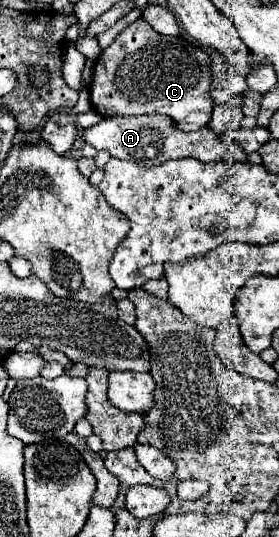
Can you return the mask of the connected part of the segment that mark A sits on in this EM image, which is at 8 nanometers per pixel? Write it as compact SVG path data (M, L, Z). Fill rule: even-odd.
M157 114L103 118L99 124L83 130L81 138L97 150L107 150L113 158L131 160L147 168L159 166L167 160L179 160L179 158L195 158L201 162L217 162L217 160L245 162L247 160L247 154L243 154L237 144L219 142L217 134L209 132L207 128L201 128L197 132L181 132L173 124L173 120L169 120L167 116L157 116Z

